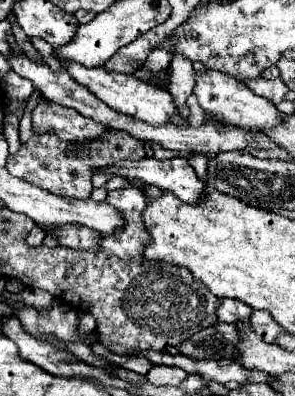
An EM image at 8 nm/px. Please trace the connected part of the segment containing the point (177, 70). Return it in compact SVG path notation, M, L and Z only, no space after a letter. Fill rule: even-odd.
M178 55L172 57L170 63L170 87L168 91L172 91L172 97L176 99L176 103L180 103L180 107L184 107L184 119L188 119L188 107L186 107L186 99L194 89L194 69L192 63L188 63L188 59L180 59Z

